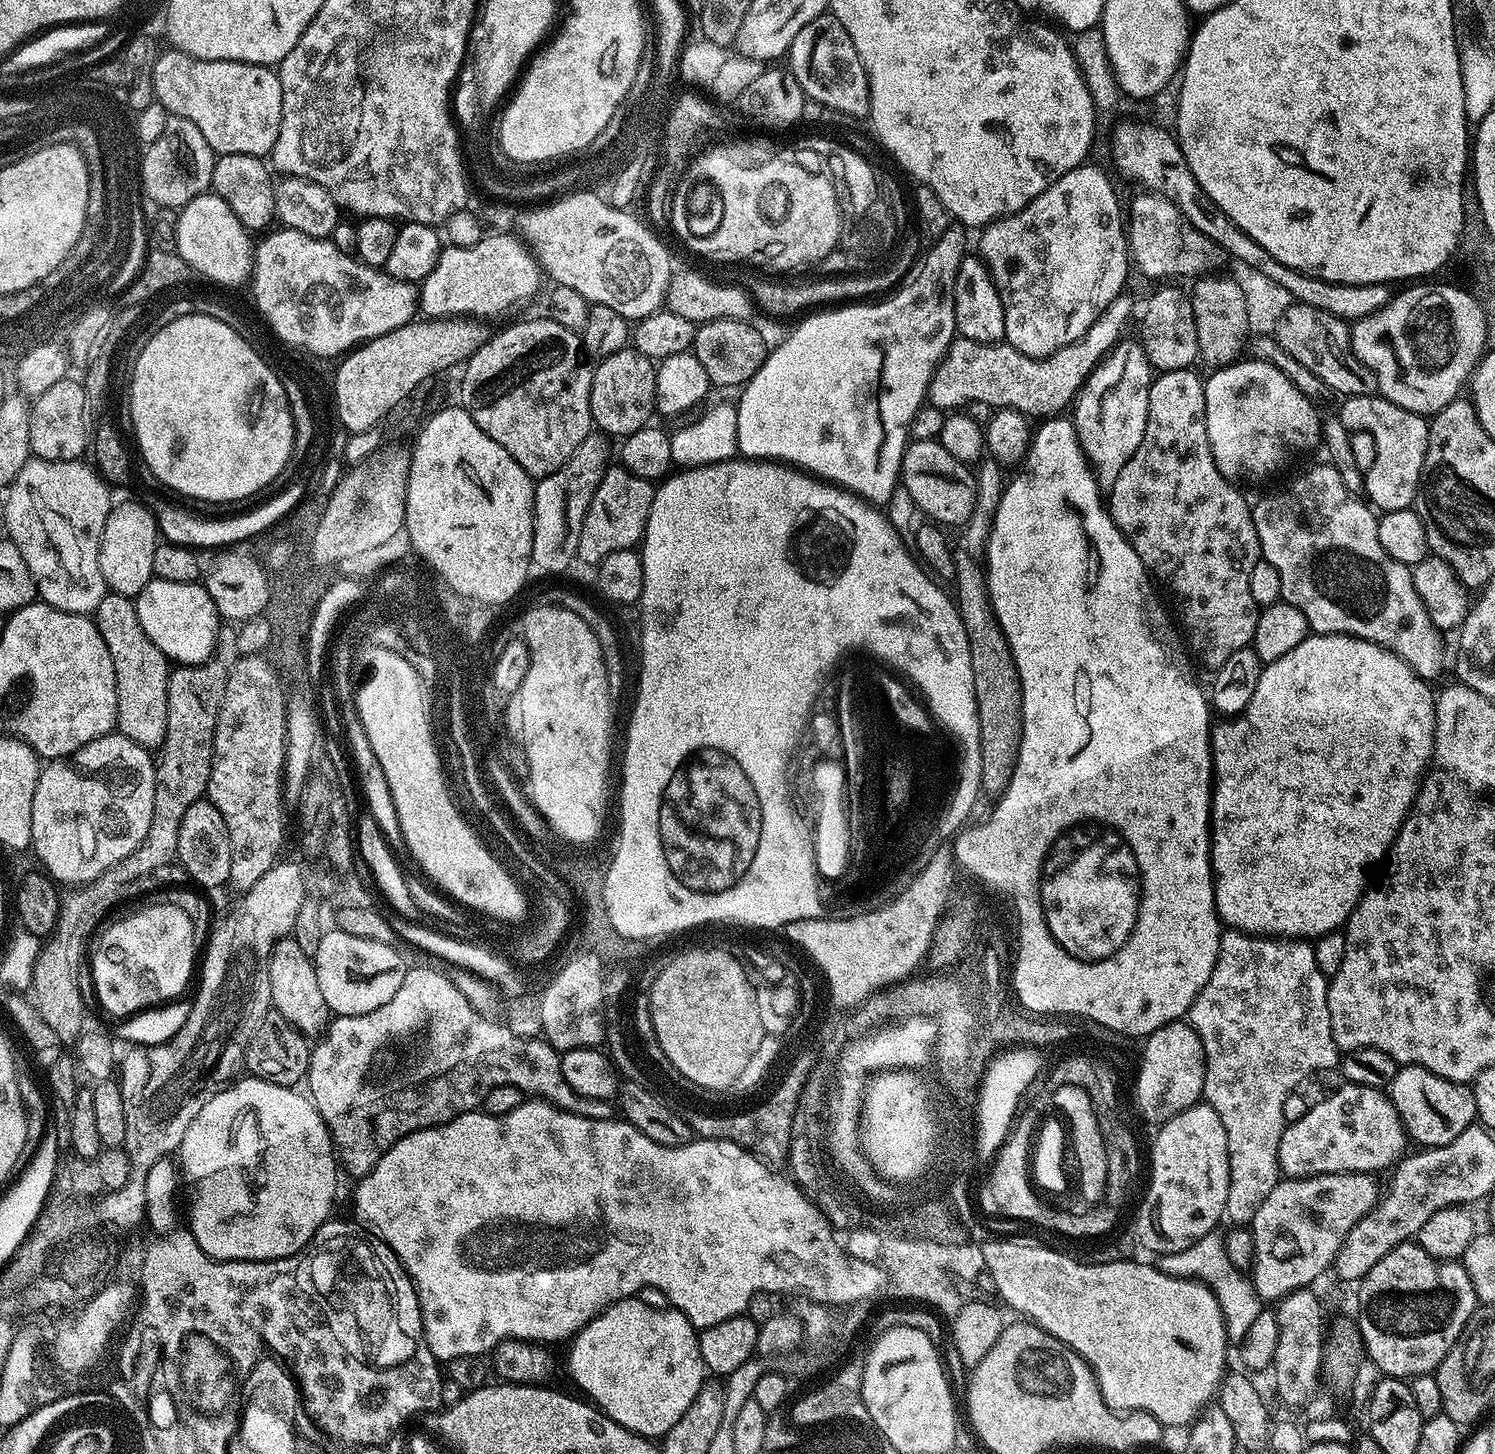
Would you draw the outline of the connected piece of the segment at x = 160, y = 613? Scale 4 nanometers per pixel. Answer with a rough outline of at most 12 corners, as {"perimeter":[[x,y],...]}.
{"perimeter":[[153,578],[135,601],[169,661],[216,651],[222,617],[203,583]]}

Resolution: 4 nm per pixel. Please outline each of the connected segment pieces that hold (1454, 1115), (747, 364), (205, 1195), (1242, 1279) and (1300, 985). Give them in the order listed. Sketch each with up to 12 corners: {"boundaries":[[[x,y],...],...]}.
{"boundaries":[[[1405,1064],[1390,1099],[1424,1148],[1473,1127],[1476,1103],[1455,1084]],[[707,320],[691,351],[709,385],[739,389],[770,344],[747,320]],[[247,1078],[178,1149],[192,1237],[277,1260],[333,1215],[303,1091]],[[1223,1235],[1161,1253],[1163,1273],[1200,1279],[1239,1344],[1264,1310],[1251,1279],[1232,1266]],[[1220,934],[1187,1019],[1227,1219],[1282,1179],[1288,1095],[1341,1063],[1304,938]]]}

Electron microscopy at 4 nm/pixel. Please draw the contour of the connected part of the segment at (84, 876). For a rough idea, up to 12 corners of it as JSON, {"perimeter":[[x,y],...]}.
{"perimeter":[[113,730],[45,763],[31,851],[85,886],[146,838],[156,765]]}

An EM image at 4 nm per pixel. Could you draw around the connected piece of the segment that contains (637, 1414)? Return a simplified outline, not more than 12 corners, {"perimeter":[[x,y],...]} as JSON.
{"perimeter":[[611,1304],[571,1337],[583,1395],[663,1438],[705,1387],[677,1308]]}

